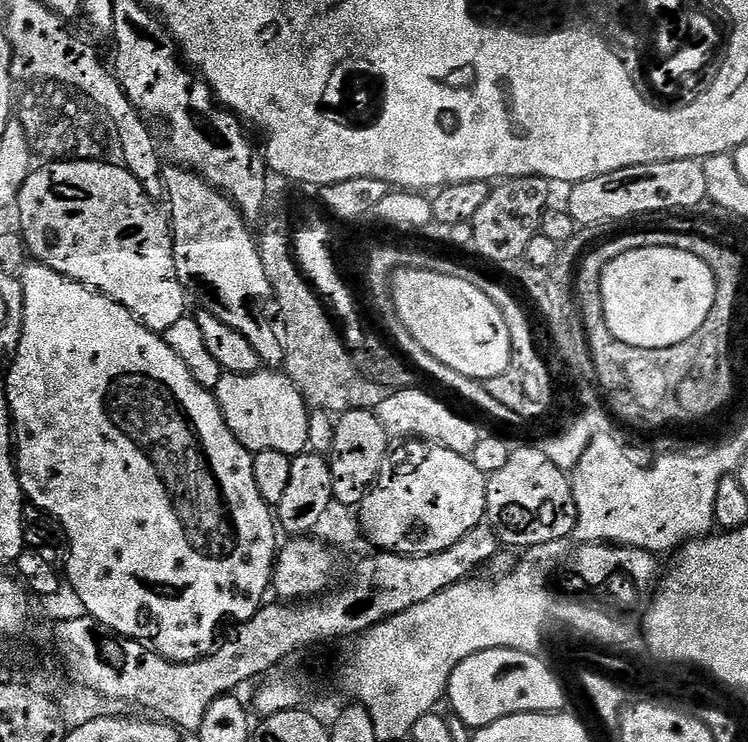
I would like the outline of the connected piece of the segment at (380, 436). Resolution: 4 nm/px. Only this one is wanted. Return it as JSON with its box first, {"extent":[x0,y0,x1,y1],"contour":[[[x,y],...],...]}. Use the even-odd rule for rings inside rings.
{"extent":[330,410,390,506],"contour":[[[372,410],[343,413],[335,421],[335,425],[334,446],[330,453],[332,495],[340,503],[355,506],[368,497],[369,488],[380,476],[380,467],[384,465],[390,452],[390,437]]]}

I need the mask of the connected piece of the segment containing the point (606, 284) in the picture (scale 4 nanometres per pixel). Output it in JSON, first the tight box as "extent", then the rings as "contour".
{"extent":[600,248,716,348],"contour":[[[629,248],[603,265],[600,306],[610,334],[626,346],[669,348],[686,342],[716,307],[716,279],[702,262],[677,248]]]}

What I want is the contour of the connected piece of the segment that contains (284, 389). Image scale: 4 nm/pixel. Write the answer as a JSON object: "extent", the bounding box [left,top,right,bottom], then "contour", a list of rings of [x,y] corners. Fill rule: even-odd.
{"extent":[214,370,310,457],"contour":[[[261,370],[250,374],[229,372],[221,375],[214,395],[226,426],[249,452],[255,454],[278,450],[294,457],[308,448],[310,405],[304,401],[295,382],[283,371]]]}

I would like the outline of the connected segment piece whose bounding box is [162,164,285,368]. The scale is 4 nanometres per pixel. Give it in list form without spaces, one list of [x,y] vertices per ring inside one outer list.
[[[165,165],[162,170],[165,195],[168,203],[170,223],[172,225],[173,246],[175,254],[175,272],[182,282],[185,291],[198,292],[212,311],[224,325],[238,330],[246,338],[257,354],[261,363],[267,367],[278,368],[285,360],[285,350],[282,346],[279,331],[275,328],[271,317],[265,312],[265,306],[271,297],[268,278],[262,266],[259,243],[251,234],[249,223],[241,215],[239,208],[232,203],[224,193],[217,191],[196,172],[181,165]]]

